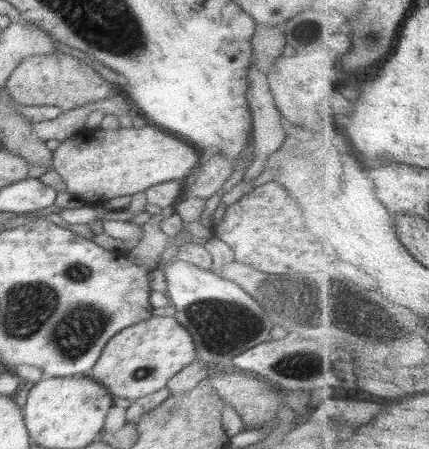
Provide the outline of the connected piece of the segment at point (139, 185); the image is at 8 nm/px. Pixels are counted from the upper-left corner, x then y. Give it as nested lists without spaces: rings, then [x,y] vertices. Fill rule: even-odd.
[[[158,126],[118,127],[110,131],[101,128],[82,128],[70,138],[60,141],[60,146],[52,154],[52,168],[64,179],[67,192],[84,202],[104,203],[111,198],[132,196],[136,192],[144,192],[146,188],[150,188],[154,184],[186,179],[199,164],[200,156],[200,151],[191,142]]]

